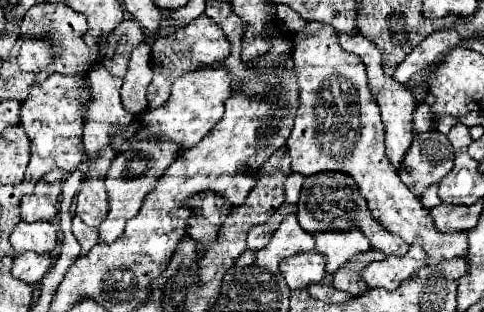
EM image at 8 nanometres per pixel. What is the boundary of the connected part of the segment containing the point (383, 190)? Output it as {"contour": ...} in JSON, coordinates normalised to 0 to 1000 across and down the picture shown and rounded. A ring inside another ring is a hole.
{"contour":[[[636,71],[632,90],[607,115],[603,186],[620,276],[620,346],[607,385],[603,429],[595,442],[595,494],[603,506],[603,545],[624,564],[645,564],[657,551],[711,551],[727,564],[740,596],[740,615],[760,654],[769,699],[781,705],[802,744],[826,756],[839,782],[855,782],[860,763],[872,769],[868,782],[884,821],[884,846],[913,840],[921,827],[946,827],[946,814],[963,814],[967,750],[963,744],[913,750],[897,737],[897,718],[888,712],[888,679],[872,660],[868,628],[855,628],[806,532],[806,513],[798,506],[793,487],[793,397],[785,385],[781,333],[760,288],[752,205],[736,173],[723,173],[698,147],[698,103],[665,71]]]}

